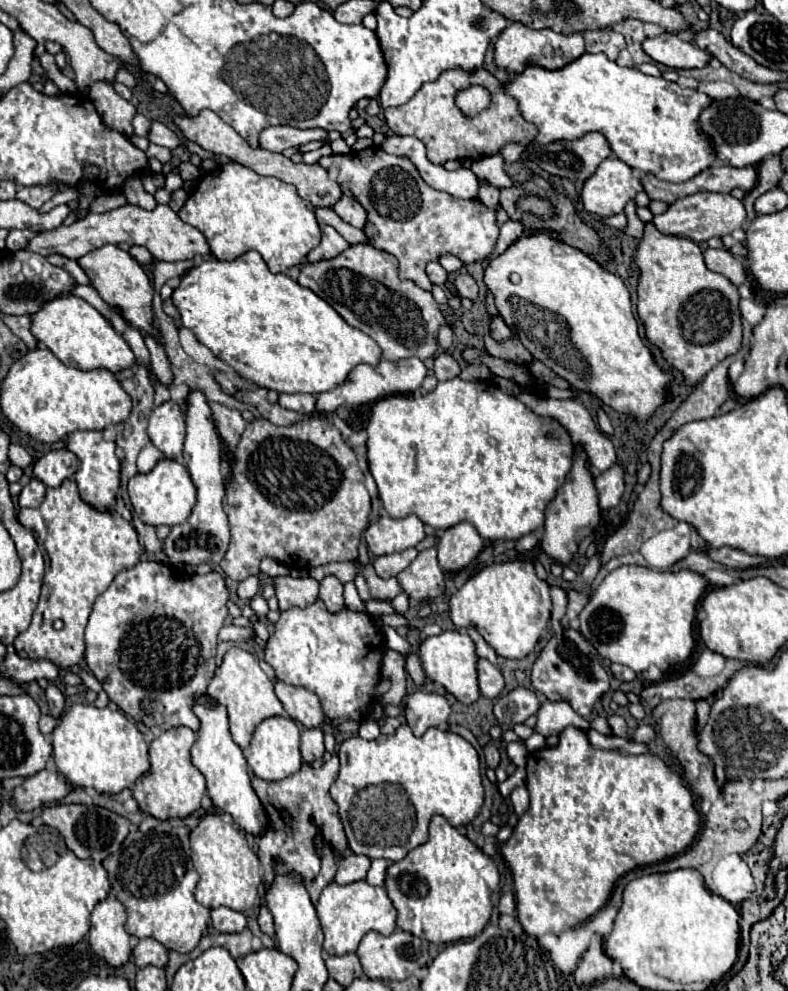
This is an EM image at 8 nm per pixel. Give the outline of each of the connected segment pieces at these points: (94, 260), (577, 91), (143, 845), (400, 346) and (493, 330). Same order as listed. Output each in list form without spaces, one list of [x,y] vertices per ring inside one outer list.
[[[104,245],[102,249],[90,251],[90,255],[84,255],[82,259],[78,259],[78,263],[86,271],[86,275],[90,277],[94,289],[100,293],[100,297],[112,309],[118,309],[120,315],[132,327],[136,327],[142,335],[158,335],[158,331],[154,327],[154,313],[152,313],[154,289],[150,285],[148,275],[126,251],[118,249],[116,245]]]
[[[586,53],[582,59],[562,67],[558,71],[542,71],[542,67],[526,67],[522,75],[516,75],[506,83],[506,93],[518,99],[524,119],[530,119],[538,127],[538,135],[530,145],[548,145],[554,141],[574,141],[590,131],[602,133],[618,159],[632,169],[652,173],[662,181],[684,183],[694,175],[702,173],[716,161],[716,151],[708,135],[700,129],[700,113],[712,103],[702,91],[680,87],[678,83],[666,81],[664,77],[650,77],[640,73],[636,67],[620,67],[602,53]]]
[[[132,829],[120,851],[104,859],[104,867],[116,897],[128,909],[126,931],[130,935],[138,939],[152,937],[178,953],[190,953],[198,945],[208,927],[210,909],[194,899],[192,891],[198,883],[198,873],[176,835],[158,829],[148,833]]]
[[[350,245],[344,253],[340,253],[334,259],[328,261],[316,261],[316,263],[302,263],[298,283],[302,287],[312,289],[316,295],[320,295],[326,303],[330,303],[348,325],[364,331],[370,335],[380,347],[382,357],[390,361],[398,361],[404,357],[420,357],[422,361],[428,357],[434,357],[436,353],[436,337],[438,329],[442,325],[448,325],[448,319],[442,315],[438,303],[434,301],[430,291],[420,289],[414,281],[402,281],[398,277],[398,261],[394,255],[380,251],[372,245]]]
[[[498,315],[492,319],[492,325],[490,325],[490,335],[496,339],[496,341],[504,341],[508,337],[512,337],[512,329],[504,323],[504,319]]]

